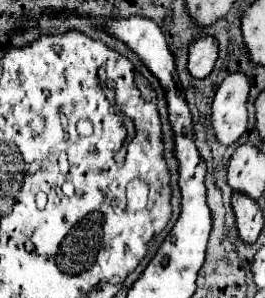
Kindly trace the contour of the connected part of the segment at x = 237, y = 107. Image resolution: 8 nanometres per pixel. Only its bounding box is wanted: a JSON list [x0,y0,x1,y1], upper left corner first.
[211,72,249,146]

